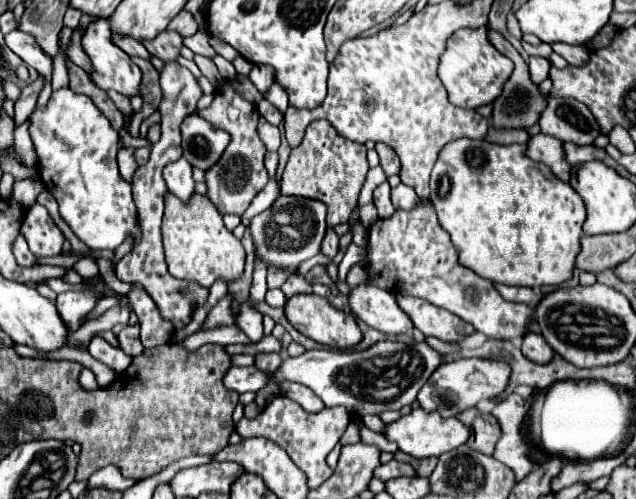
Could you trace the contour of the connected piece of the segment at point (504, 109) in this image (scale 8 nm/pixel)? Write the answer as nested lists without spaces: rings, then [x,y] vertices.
[[[493,29],[487,31],[487,37],[489,37],[489,41],[493,43],[493,47],[495,47],[499,53],[503,53],[505,57],[509,57],[509,59],[515,63],[513,75],[511,75],[509,81],[505,83],[503,93],[501,93],[501,95],[495,99],[495,103],[493,103],[493,119],[491,119],[493,125],[499,127],[499,129],[509,129],[509,127],[517,129],[517,127],[535,125],[535,123],[539,121],[541,111],[545,109],[547,97],[539,95],[537,85],[531,83],[531,79],[529,79],[529,67],[527,67],[527,63],[521,59],[521,55],[515,51],[515,47],[513,47],[501,33],[497,33],[497,31],[493,31]]]

